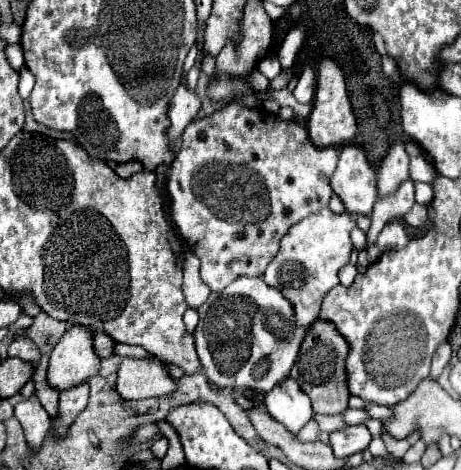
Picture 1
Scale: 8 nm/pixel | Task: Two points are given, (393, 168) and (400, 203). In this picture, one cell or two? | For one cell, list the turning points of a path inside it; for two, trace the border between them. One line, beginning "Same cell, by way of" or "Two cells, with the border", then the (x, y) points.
Two cells, with the border (381, 198), (392, 196), (398, 190), (398, 187), (401, 184), (403, 184), (403, 182), (406, 182), (408, 179), (410, 179)

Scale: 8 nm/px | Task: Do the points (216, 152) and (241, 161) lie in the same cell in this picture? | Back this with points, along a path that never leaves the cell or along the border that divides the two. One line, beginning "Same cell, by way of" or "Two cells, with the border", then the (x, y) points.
Same cell, by way of (228, 156)

